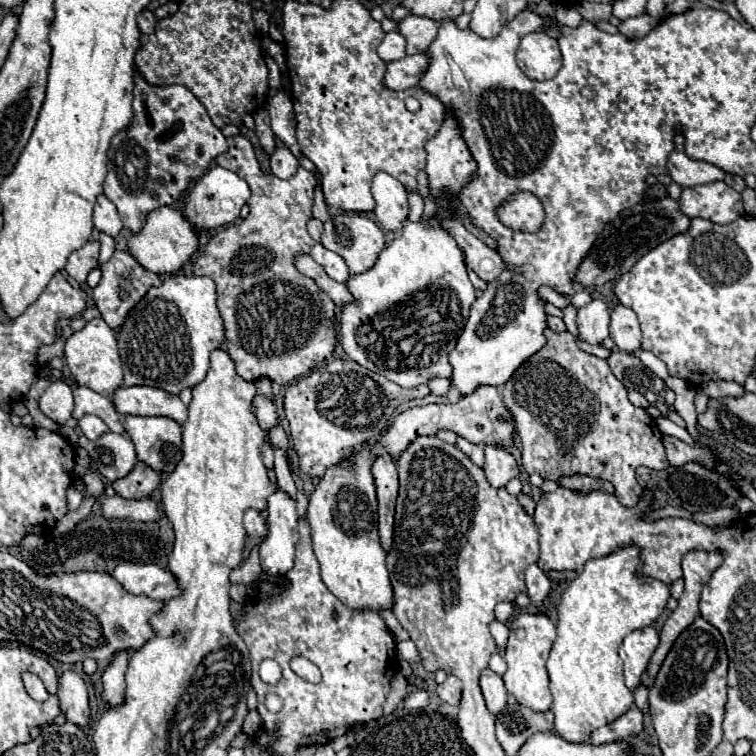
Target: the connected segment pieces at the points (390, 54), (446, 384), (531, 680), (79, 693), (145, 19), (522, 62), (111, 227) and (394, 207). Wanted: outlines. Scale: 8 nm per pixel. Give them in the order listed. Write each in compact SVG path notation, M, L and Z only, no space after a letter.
M391 31L385 35L385 39L381 41L377 53L383 61L395 61L395 59L403 59L407 53L405 53L405 37L399 33L399 31Z
M431 379L429 389L433 395L447 395L451 389L451 379Z
M521 613L513 619L509 643L505 649L505 661L507 661L507 673L503 675L507 691L517 699L519 705L529 707L531 711L545 713L551 707L551 691L549 691L549 675L547 675L547 657L551 651L551 645L557 637L555 625L549 617L539 613Z
M65 671L59 677L57 699L61 713L65 715L67 723L83 727L89 721L89 695L87 685L75 671Z
M143 11L139 17L137 17L137 21L139 21L139 29L141 29L141 33L145 33L145 35L149 35L149 33L153 33L153 29L155 29L155 15L151 13L151 11Z
M547 33L525 35L517 49L517 63L529 79L545 81L555 77L561 67L561 51L557 39L549 37Z
M105 195L97 197L97 205L95 205L95 211L93 211L93 225L95 225L97 231L103 231L111 237L117 237L123 229L117 207Z
M377 173L371 183L373 199L377 201L375 217L385 231L401 231L407 219L407 191L389 173Z

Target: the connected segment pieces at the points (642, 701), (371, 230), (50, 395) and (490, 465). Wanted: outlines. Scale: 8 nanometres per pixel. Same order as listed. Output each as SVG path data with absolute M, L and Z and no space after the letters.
M642 684L634 691L634 703L643 713L647 713L649 710L648 692L649 689Z
M339 213L339 215L331 217L329 221L325 221L325 231L323 231L321 243L327 249L335 251L337 255L341 255L345 259L351 275L359 275L359 273L369 271L375 265L379 253L385 247L385 235L377 227L377 223L371 221L365 215L359 215L359 213Z
M53 381L45 393L39 399L39 407L41 411L51 417L53 421L59 423L61 433L65 439L71 441L73 447L79 445L79 435L75 435L75 431L71 427L67 427L67 419L73 413L73 397L71 397L71 387L65 381Z
M485 447L485 465L483 471L491 483L491 487L505 487L511 479L521 475L521 469L515 457L505 447Z

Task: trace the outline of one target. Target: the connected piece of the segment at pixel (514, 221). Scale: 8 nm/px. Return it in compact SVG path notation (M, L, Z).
M515 193L509 203L499 207L499 219L513 229L535 233L545 219L541 201L531 193Z

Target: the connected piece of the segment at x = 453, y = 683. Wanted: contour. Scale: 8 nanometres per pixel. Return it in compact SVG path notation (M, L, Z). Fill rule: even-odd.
M449 675L447 681L437 687L437 695L449 705L459 705L459 701L461 701L461 679Z

